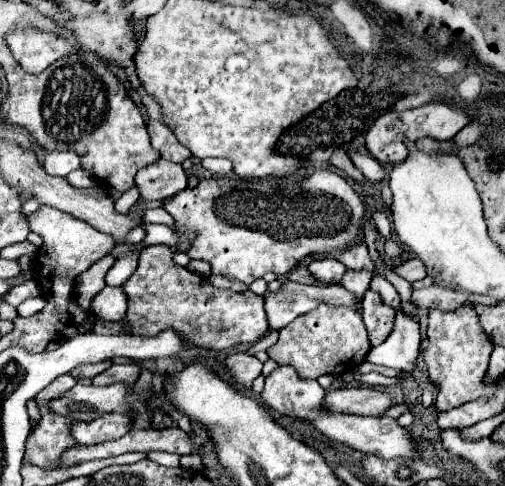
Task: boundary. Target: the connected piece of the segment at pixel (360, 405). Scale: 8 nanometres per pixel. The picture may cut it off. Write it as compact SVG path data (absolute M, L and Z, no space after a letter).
M346 387L346 389L328 391L324 399L324 407L330 407L330 411L340 411L340 413L382 417L392 407L392 397L384 391L370 387L362 387L362 389Z

